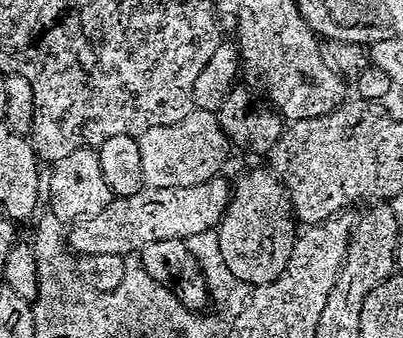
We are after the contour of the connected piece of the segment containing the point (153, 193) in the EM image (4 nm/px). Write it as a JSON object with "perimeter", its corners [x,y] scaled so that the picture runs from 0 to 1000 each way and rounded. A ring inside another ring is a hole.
{"perimeter":[[[531,518],[481,547],[380,541],[372,559],[340,559],[313,583],[283,580],[256,624],[179,657],[181,680],[166,689],[166,707],[171,701],[181,719],[179,746],[203,749],[213,763],[226,754],[340,754],[365,719],[395,707],[481,707],[516,678],[536,680],[566,627],[573,592],[573,541],[568,553],[566,530],[548,521]]]}

